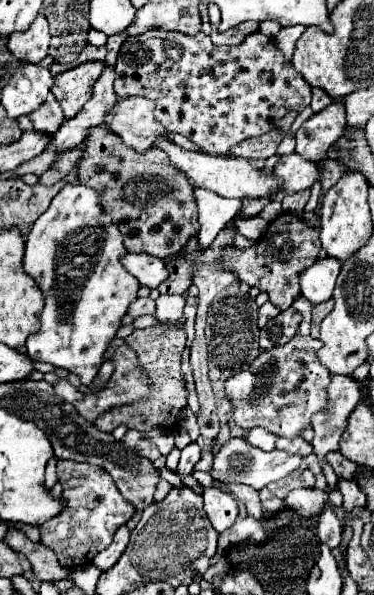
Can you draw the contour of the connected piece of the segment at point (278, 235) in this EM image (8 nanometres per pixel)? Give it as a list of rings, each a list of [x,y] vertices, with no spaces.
[[[283,213],[271,221],[269,233],[249,249],[229,247],[223,251],[223,265],[231,267],[233,273],[247,285],[257,287],[269,295],[269,301],[283,309],[289,309],[295,297],[299,295],[299,275],[317,261],[321,243],[319,243],[319,225],[307,225],[301,217],[293,213]]]

